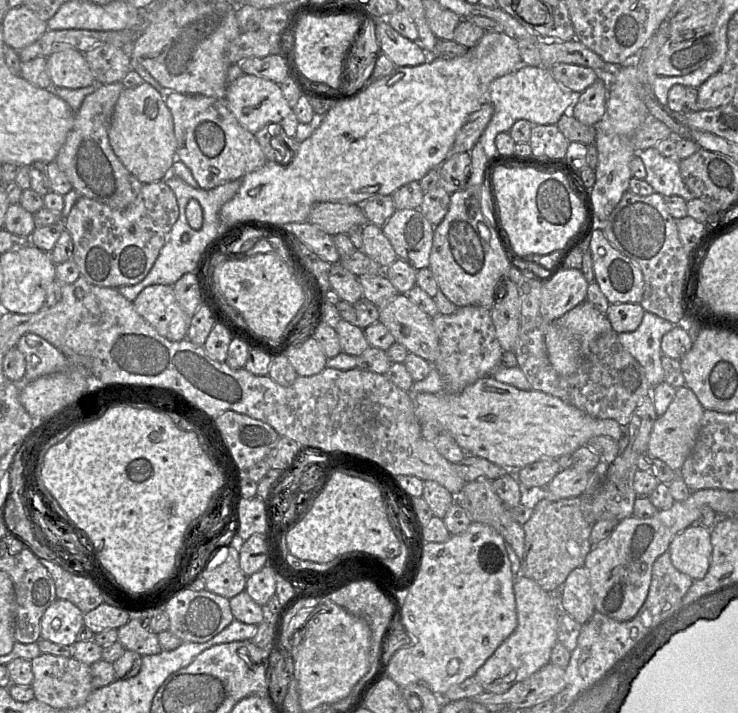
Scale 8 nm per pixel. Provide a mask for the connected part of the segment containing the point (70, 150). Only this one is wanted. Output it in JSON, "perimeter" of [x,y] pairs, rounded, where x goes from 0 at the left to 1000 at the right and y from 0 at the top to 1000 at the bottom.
{"perimeter":[[[164,115],[134,119],[126,130],[115,136],[100,160],[99,177],[75,223],[99,265],[110,276],[122,278],[160,295],[175,290],[194,261],[156,217],[148,199],[154,150],[168,125]]]}

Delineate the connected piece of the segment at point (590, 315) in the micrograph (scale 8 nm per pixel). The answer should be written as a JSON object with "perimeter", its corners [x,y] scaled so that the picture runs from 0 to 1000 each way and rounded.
{"perimeter":[[[793,421],[763,443],[738,456],[738,487],[743,504],[751,519],[760,527],[780,522],[798,482],[812,471],[829,464],[821,442],[813,439],[802,425]]]}

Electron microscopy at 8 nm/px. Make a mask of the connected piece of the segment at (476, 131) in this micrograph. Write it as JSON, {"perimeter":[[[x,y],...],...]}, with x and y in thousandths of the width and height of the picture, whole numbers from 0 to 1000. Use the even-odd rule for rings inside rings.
{"perimeter":[[[664,143],[656,144],[648,156],[638,158],[621,184],[610,216],[637,213],[649,198],[668,158],[669,150]]]}

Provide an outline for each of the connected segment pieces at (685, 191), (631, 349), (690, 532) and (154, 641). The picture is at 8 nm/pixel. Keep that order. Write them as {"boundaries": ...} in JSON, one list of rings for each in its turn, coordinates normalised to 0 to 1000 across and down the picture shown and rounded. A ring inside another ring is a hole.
{"boundaries":[[[[888,206],[860,212],[860,217],[870,223],[875,237],[873,252],[888,269],[900,276],[921,275],[928,282],[942,278],[924,252],[917,222],[898,219]]],[[[873,436],[870,452],[860,464],[837,468],[839,480],[846,489],[873,518],[875,532],[882,543],[888,543],[900,534],[900,519],[896,509],[896,477],[915,457],[917,454]]],[[[950,735],[931,739],[909,757],[905,773],[917,799],[940,813],[951,812],[963,787],[963,742]]],[[[176,865],[175,871],[160,881],[160,900],[171,912],[179,912],[190,919],[207,919],[220,913],[214,888],[195,878],[187,865]]]]}

